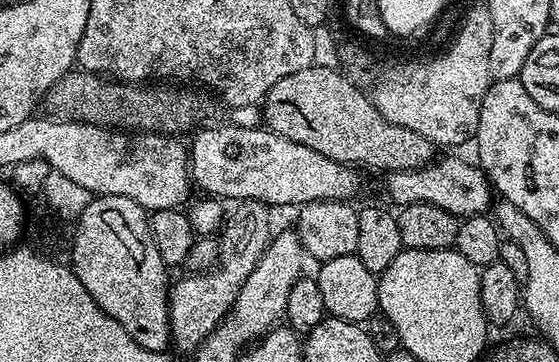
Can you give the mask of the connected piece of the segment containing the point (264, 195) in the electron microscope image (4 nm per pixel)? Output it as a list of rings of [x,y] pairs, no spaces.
[[[263,126],[206,127],[191,136],[190,166],[195,186],[209,196],[224,201],[253,199],[277,209],[319,199],[348,201],[360,191],[361,172],[355,166],[322,157],[322,153],[314,153],[314,149],[306,149],[306,145],[275,135]]]

